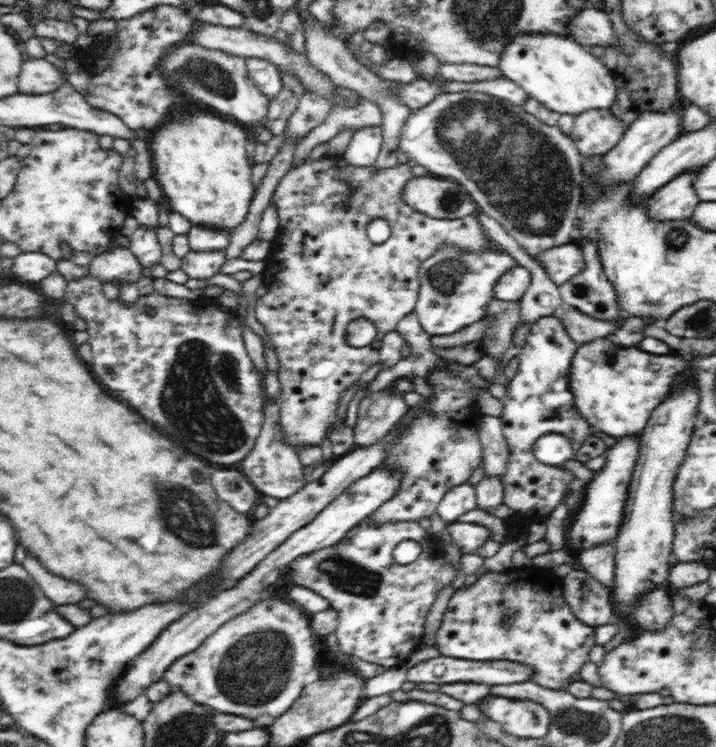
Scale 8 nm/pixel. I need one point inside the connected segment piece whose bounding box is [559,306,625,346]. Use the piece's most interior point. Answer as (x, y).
(581, 327)

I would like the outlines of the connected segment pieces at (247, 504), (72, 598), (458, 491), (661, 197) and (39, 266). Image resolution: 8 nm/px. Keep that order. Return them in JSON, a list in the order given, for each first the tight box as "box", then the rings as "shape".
[{"box":[212,470,258,515],"shape":[[[216,470],[212,474],[212,484],[218,496],[229,507],[242,515],[250,513],[258,491],[248,482],[247,477],[238,470]]]},{"box":[23,554,86,604],"shape":[[[28,554],[23,560],[24,569],[34,577],[34,581],[42,588],[42,592],[56,604],[76,604],[86,598],[86,588],[74,580],[66,580],[60,576],[50,574],[42,564],[38,564],[38,558]]]},{"box":[437,483,477,524],"shape":[[[469,483],[452,488],[439,503],[437,514],[448,524],[458,521],[462,514],[477,509],[475,488]]]},{"box":[646,170,700,221],"shape":[[[698,170],[686,171],[663,184],[646,200],[648,215],[656,221],[690,219],[700,202],[694,189],[696,174]]]},{"box":[11,252,57,285],"shape":[[[23,252],[14,257],[11,269],[20,282],[38,285],[57,271],[57,260],[42,252]]]}]

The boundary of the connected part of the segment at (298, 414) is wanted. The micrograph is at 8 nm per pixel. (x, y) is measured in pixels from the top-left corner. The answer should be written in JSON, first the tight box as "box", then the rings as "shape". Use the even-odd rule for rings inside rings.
{"box":[255,156,494,448],"shape":[[[323,156],[318,160],[311,160],[306,157],[299,165],[292,166],[291,169],[278,181],[278,184],[273,190],[270,197],[270,209],[272,219],[279,223],[279,228],[275,238],[272,240],[272,254],[265,258],[266,266],[263,271],[263,286],[265,287],[266,294],[257,298],[255,305],[256,318],[264,325],[266,332],[269,335],[270,341],[274,344],[274,351],[280,363],[277,376],[280,382],[280,394],[276,398],[277,406],[279,407],[279,426],[283,430],[283,439],[292,448],[300,448],[302,444],[310,444],[318,446],[326,438],[328,426],[337,423],[336,410],[338,410],[338,403],[342,394],[358,381],[360,375],[366,371],[370,366],[380,363],[380,347],[382,344],[382,337],[390,331],[397,328],[398,321],[410,312],[415,310],[417,298],[419,295],[420,279],[418,279],[418,270],[423,260],[431,257],[436,249],[439,249],[446,243],[452,243],[456,247],[460,247],[462,251],[483,251],[494,247],[494,243],[485,235],[480,221],[476,216],[468,215],[462,218],[455,219],[435,219],[414,210],[410,205],[404,203],[400,199],[400,194],[404,190],[410,178],[413,177],[412,164],[405,159],[400,161],[393,167],[374,169],[374,166],[356,166],[348,163],[344,157],[341,156]],[[374,218],[384,218],[388,221],[390,226],[390,237],[381,244],[374,244],[366,234],[366,226],[374,220]],[[357,318],[366,318],[374,323],[377,328],[376,338],[366,346],[360,348],[348,345],[346,341],[346,329],[350,322],[355,321]]]}

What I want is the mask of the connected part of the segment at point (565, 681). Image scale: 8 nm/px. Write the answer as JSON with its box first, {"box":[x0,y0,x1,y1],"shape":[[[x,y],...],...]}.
{"box":[434,566,596,690],"shape":[[[522,566],[522,567],[512,567],[507,571],[503,572],[492,572],[485,571],[478,576],[477,580],[469,585],[456,589],[453,596],[448,602],[448,608],[444,612],[444,618],[442,618],[442,623],[435,634],[436,642],[434,648],[440,651],[441,655],[450,656],[457,659],[468,659],[468,660],[479,660],[479,661],[510,661],[518,662],[529,666],[533,670],[533,681],[544,688],[550,688],[554,690],[565,689],[570,684],[570,678],[574,674],[578,674],[581,668],[586,666],[590,662],[590,650],[592,646],[596,644],[596,639],[594,637],[594,627],[580,621],[570,609],[570,606],[564,600],[563,595],[563,582],[562,578],[559,578],[554,574],[553,570],[548,570],[546,568],[540,568],[535,566]]]}

